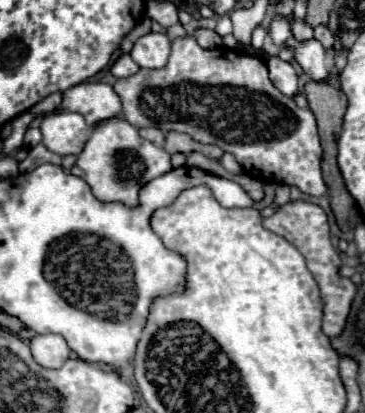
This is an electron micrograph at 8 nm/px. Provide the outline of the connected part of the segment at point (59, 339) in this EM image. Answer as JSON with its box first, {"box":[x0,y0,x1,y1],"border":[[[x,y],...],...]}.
{"box":[31,334,69,368],"border":[[[45,334],[31,340],[31,354],[43,368],[61,368],[69,358],[69,346],[63,336]]]}

